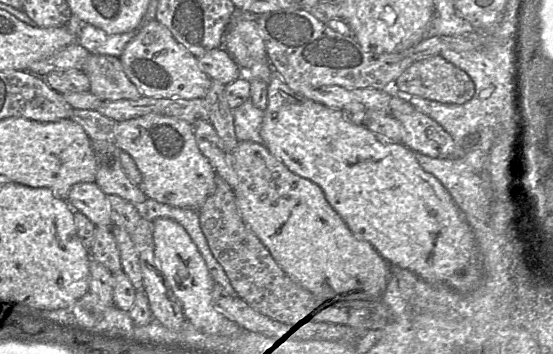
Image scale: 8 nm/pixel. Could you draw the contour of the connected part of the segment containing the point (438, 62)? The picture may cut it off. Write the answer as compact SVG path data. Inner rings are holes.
M433 55L414 62L396 79L394 87L398 94L411 94L443 104L463 104L475 93L470 75L441 55Z

